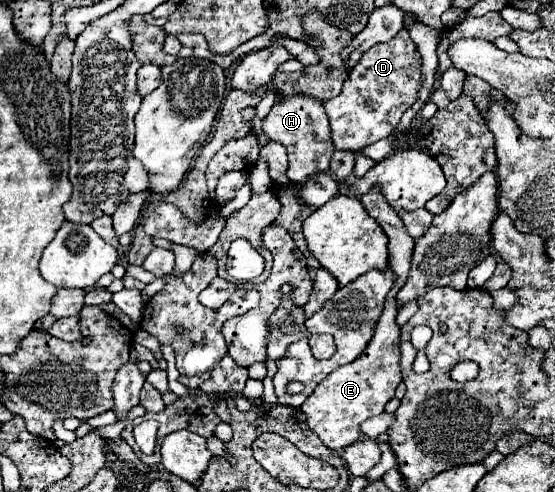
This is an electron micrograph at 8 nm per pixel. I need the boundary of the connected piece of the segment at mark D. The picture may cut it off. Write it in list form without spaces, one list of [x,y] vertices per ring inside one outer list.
[[[400,31],[392,41],[370,47],[352,67],[340,95],[332,97],[324,107],[332,127],[332,141],[336,149],[356,151],[388,137],[398,125],[404,111],[416,101],[420,79],[420,53],[412,43],[408,31]]]

